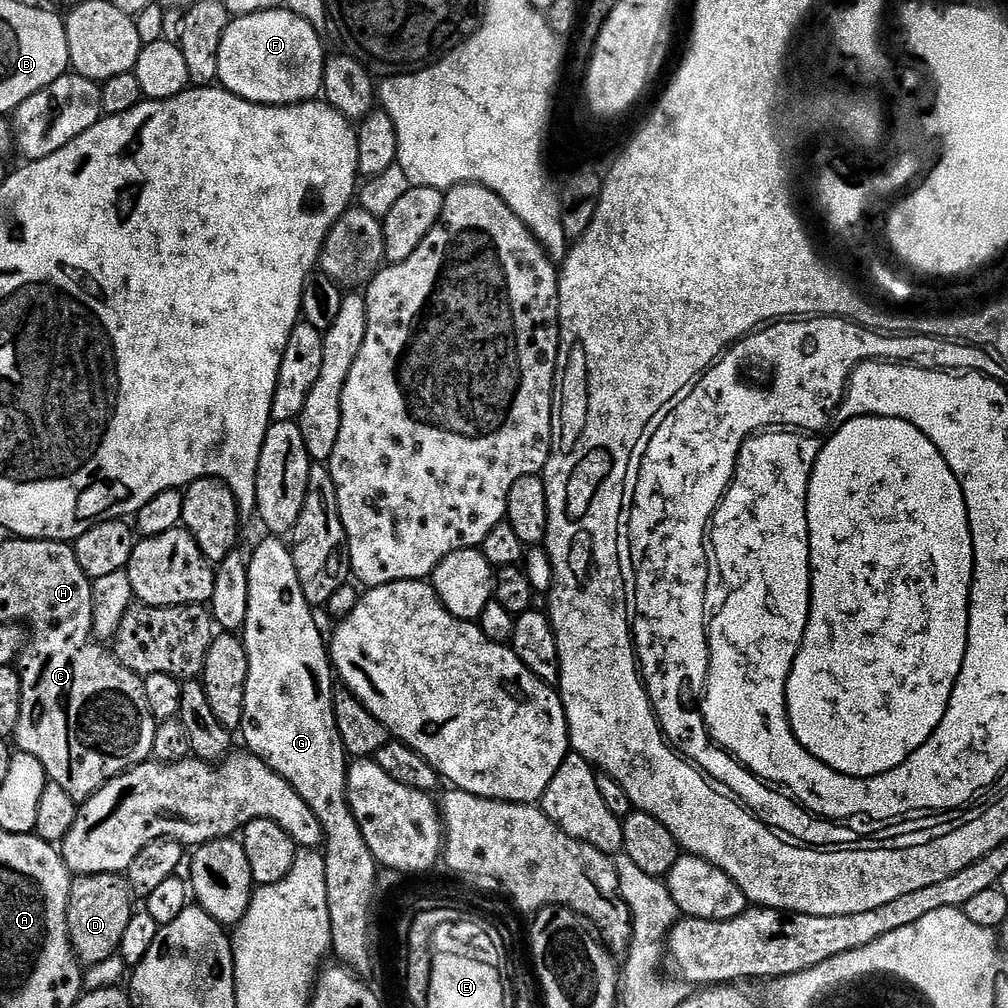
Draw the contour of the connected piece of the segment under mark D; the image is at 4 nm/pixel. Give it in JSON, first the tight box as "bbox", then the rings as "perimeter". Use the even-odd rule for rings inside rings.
{"bbox":[68,875,129,965],"perimeter":[[[115,875],[110,876],[89,876],[80,878],[72,885],[72,902],[68,910],[68,938],[72,944],[73,953],[81,965],[100,964],[103,960],[108,960],[111,956],[117,955],[120,947],[120,939],[128,925],[129,909],[124,909],[124,904],[120,899],[126,896],[126,888],[120,884]]]}

